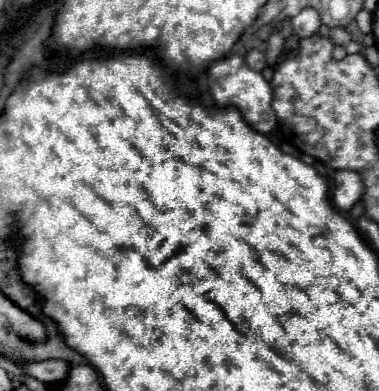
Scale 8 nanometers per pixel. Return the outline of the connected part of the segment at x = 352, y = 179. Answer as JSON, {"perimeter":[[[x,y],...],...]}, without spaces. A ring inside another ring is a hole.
{"perimeter":[[[336,170],[334,174],[334,192],[332,192],[332,202],[336,208],[348,212],[362,196],[362,178],[358,172],[352,170]]]}

